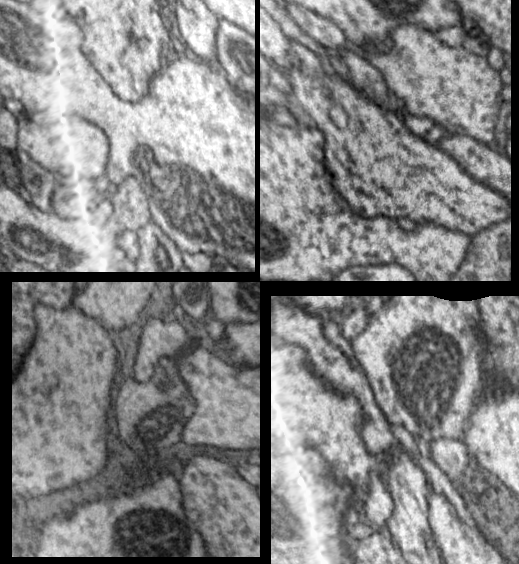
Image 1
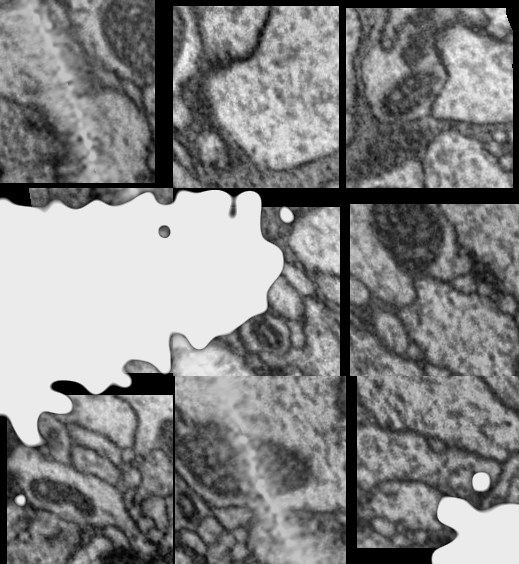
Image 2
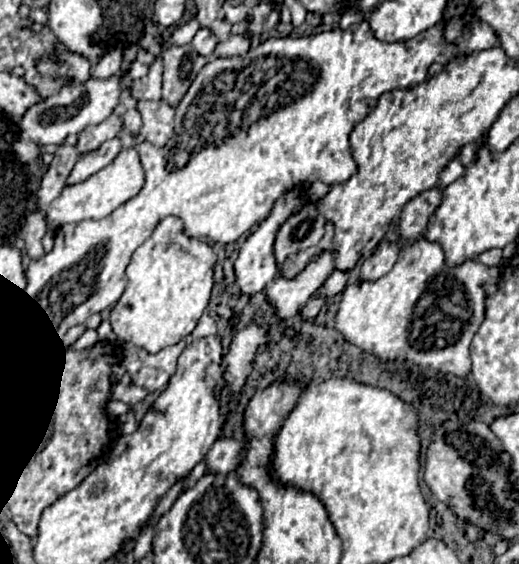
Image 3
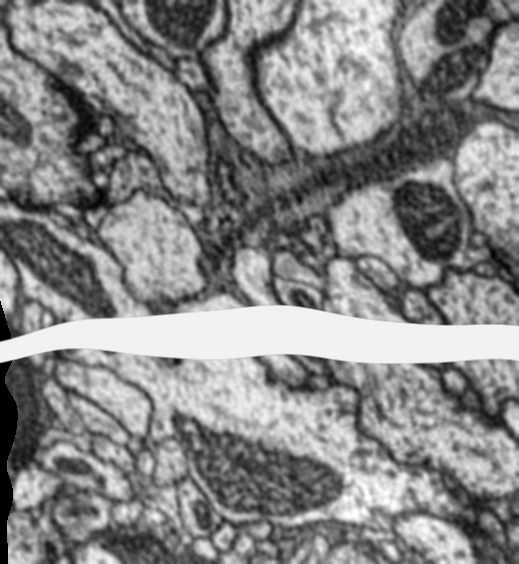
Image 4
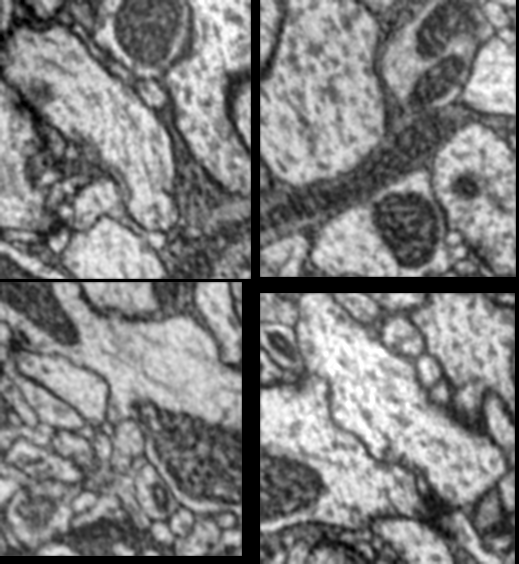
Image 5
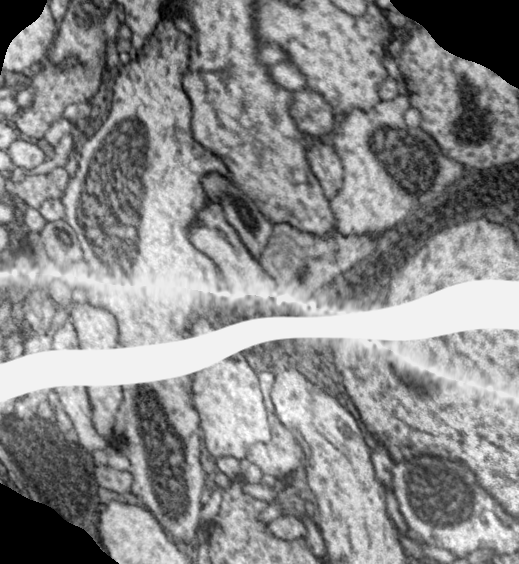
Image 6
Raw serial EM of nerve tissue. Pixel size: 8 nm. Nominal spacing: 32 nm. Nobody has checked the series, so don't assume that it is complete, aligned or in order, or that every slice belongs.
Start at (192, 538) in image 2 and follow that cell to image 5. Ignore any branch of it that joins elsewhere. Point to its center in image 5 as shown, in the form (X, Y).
(161, 532)

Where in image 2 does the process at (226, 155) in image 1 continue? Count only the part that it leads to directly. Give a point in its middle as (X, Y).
(279, 441)

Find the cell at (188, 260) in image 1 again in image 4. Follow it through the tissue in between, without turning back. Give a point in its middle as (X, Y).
(263, 530)

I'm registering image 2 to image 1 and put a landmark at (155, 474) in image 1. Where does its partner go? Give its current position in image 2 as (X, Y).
(399, 151)

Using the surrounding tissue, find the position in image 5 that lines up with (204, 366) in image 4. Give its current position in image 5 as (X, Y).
(160, 344)

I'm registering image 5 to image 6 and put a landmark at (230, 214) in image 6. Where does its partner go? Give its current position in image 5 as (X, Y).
(279, 361)

